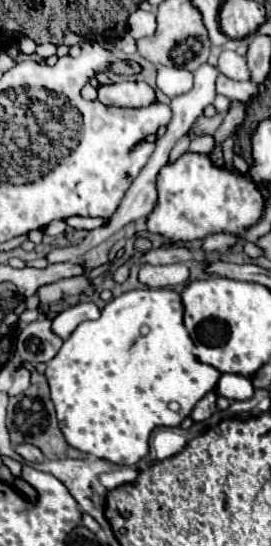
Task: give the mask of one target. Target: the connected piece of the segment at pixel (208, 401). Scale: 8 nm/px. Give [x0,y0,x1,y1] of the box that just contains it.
[191,393,217,421]

